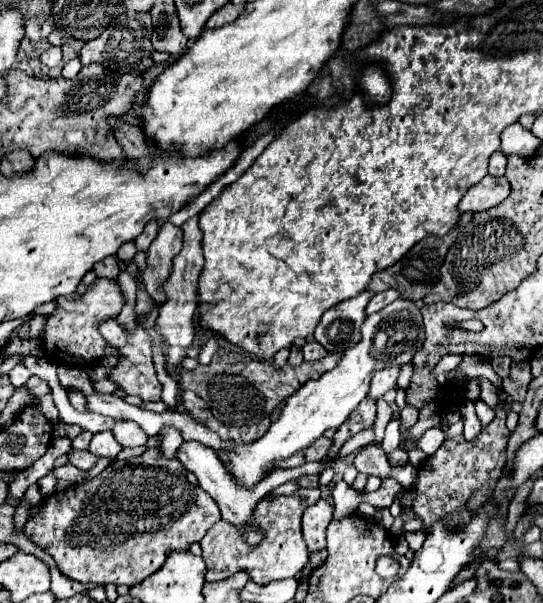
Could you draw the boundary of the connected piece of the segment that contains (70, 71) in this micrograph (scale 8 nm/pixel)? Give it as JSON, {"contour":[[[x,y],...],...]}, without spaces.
{"contour":[[[77,56],[63,67],[62,76],[66,79],[75,78],[82,67],[83,65],[81,64],[79,57]]]}

